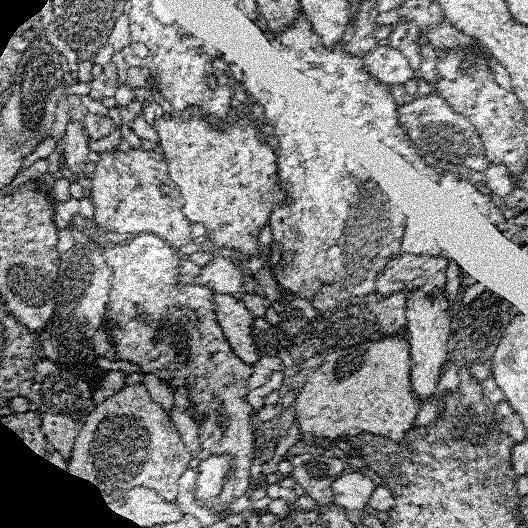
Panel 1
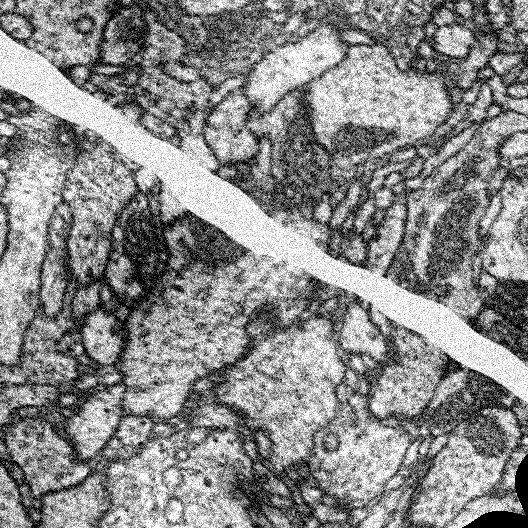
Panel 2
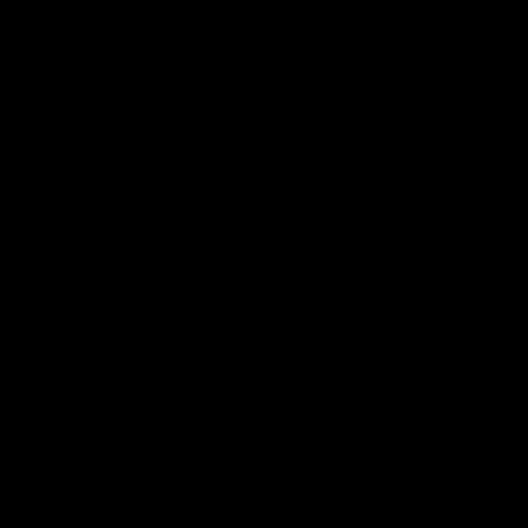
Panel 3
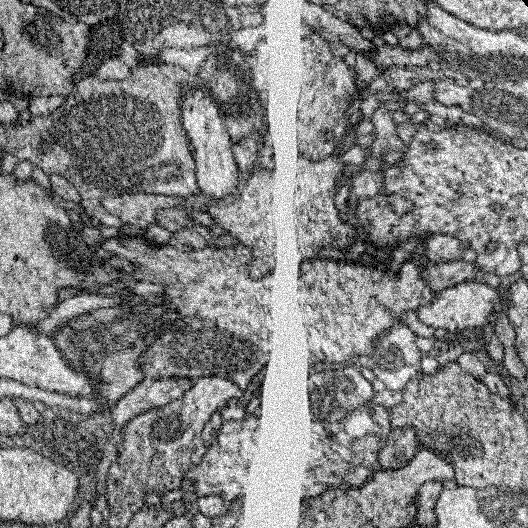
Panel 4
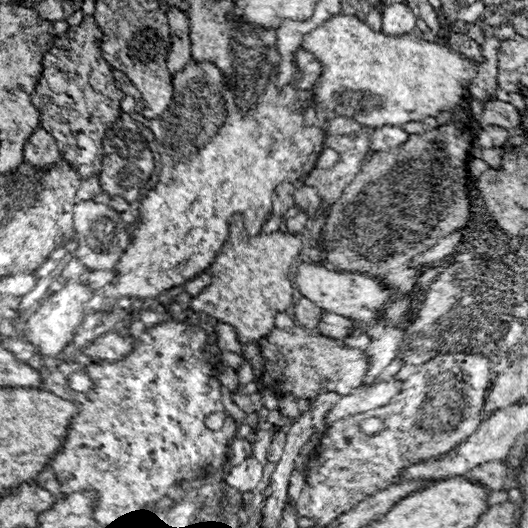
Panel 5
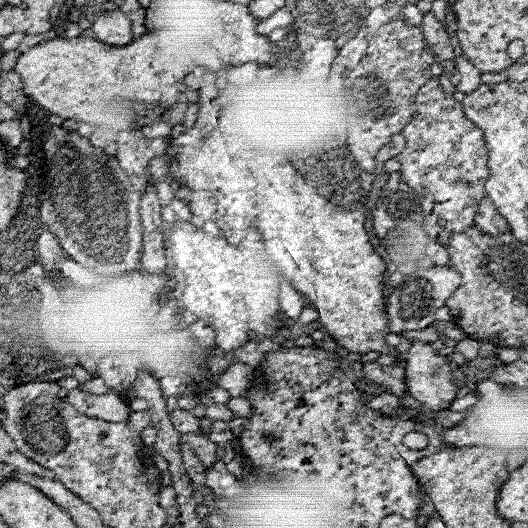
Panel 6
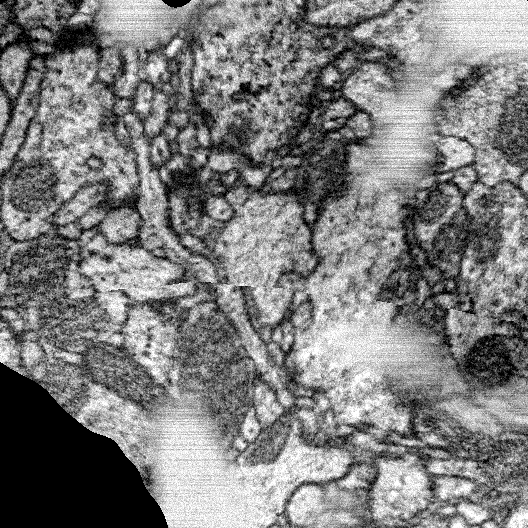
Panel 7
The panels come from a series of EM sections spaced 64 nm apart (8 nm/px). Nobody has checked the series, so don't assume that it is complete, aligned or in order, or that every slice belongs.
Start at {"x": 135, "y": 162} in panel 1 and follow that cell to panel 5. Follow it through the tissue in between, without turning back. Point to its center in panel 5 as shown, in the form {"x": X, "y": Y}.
{"x": 295, "y": 363}

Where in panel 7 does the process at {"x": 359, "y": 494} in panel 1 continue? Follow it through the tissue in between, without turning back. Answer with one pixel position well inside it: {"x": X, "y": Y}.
{"x": 305, "y": 504}

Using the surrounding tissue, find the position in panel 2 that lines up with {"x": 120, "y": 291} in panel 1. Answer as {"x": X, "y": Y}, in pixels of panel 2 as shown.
{"x": 424, "y": 382}

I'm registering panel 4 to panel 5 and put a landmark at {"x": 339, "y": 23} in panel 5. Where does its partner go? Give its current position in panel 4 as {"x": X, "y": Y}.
{"x": 4, "y": 301}

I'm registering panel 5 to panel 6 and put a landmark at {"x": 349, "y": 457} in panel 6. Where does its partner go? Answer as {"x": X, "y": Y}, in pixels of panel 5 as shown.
{"x": 137, "y": 435}

